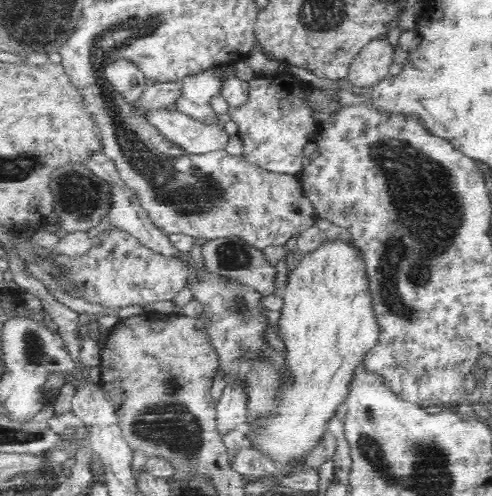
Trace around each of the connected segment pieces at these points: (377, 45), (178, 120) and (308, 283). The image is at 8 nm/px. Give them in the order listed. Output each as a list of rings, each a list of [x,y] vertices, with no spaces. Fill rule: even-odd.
[[[376,38],[368,42],[349,64],[346,84],[352,88],[364,88],[380,82],[381,78],[389,74],[389,68],[394,64],[393,51],[394,46],[387,39]]]
[[[158,109],[145,113],[145,119],[170,142],[190,154],[206,154],[225,149],[230,137],[220,124],[204,123],[174,110]]]
[[[326,238],[316,250],[305,253],[298,268],[288,275],[284,289],[278,335],[285,343],[293,380],[289,381],[288,387],[282,388],[280,406],[284,404],[288,408],[280,408],[282,414],[278,418],[268,418],[270,424],[262,420],[263,430],[267,430],[268,434],[262,433],[262,440],[259,437],[255,441],[256,450],[263,450],[262,455],[278,461],[282,466],[291,465],[296,459],[306,456],[318,444],[318,438],[326,434],[328,420],[334,416],[338,406],[344,403],[356,368],[362,366],[368,352],[377,346],[381,334],[379,318],[375,313],[375,296],[370,293],[366,259],[356,243],[342,238]]]

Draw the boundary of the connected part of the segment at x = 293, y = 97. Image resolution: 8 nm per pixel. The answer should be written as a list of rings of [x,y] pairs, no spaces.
[[[285,71],[282,76],[256,76],[250,82],[250,103],[243,108],[230,107],[230,119],[238,123],[244,158],[264,170],[278,174],[297,175],[304,162],[304,146],[316,134],[320,125],[303,96],[312,88],[310,83]]]

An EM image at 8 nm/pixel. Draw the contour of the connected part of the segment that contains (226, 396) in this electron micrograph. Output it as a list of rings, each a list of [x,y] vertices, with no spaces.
[[[240,383],[226,386],[219,398],[216,408],[215,421],[218,434],[224,439],[228,432],[234,432],[238,426],[246,426],[245,390]]]

